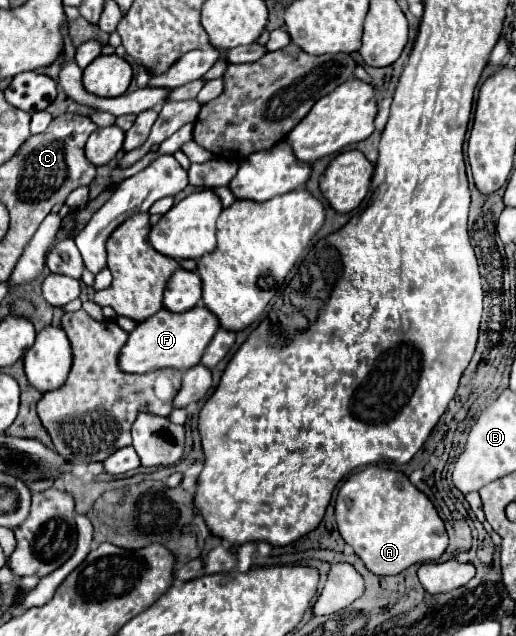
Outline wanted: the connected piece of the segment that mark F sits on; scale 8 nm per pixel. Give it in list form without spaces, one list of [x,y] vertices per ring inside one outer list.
[[[202,305],[184,313],[170,313],[166,309],[160,309],[156,315],[138,323],[136,329],[128,335],[128,341],[120,349],[118,365],[124,373],[132,375],[144,375],[166,367],[186,371],[200,363],[204,349],[208,347],[218,329],[218,319]]]

